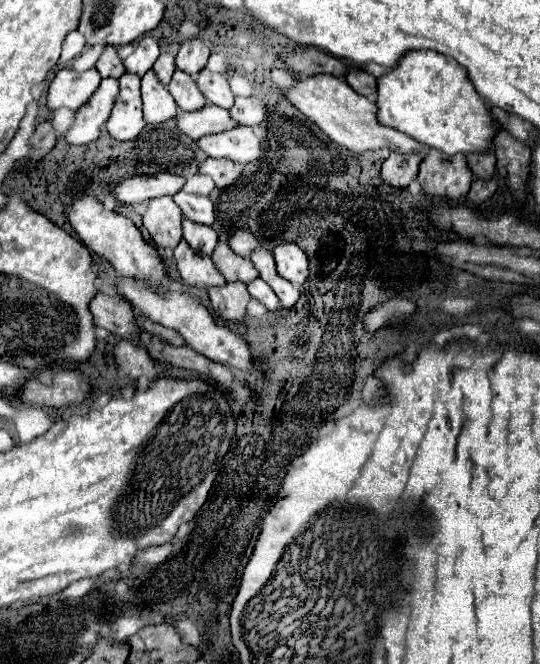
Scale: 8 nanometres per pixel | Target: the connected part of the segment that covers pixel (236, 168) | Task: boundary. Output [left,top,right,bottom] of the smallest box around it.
[200,158,242,188]

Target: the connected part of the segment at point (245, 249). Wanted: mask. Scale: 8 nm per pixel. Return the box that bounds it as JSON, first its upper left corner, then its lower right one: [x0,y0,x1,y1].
[228,230,258,258]

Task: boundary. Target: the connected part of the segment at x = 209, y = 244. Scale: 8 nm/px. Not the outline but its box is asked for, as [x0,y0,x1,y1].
[182,218,218,256]

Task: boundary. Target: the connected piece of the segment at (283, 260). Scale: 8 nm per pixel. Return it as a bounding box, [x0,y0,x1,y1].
[272,244,310,286]

